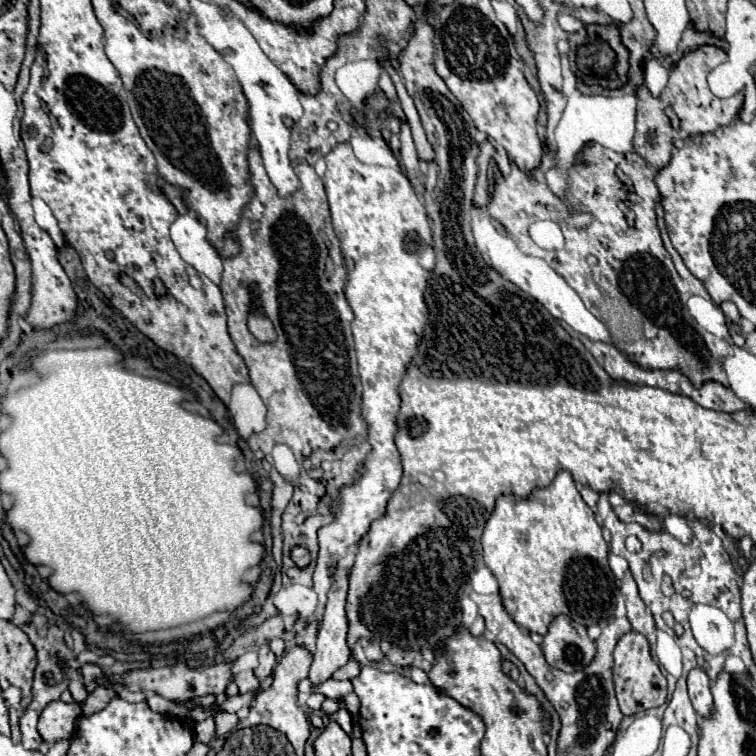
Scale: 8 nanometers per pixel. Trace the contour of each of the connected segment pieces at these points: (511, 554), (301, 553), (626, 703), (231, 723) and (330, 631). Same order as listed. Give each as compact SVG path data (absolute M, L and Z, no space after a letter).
M558 472L550 486L536 488L528 498L514 494L498 496L494 512L482 532L482 548L484 562L500 584L500 596L506 612L528 632L544 636L548 624L560 614L566 614L584 626L598 624L612 616L616 606L616 578L608 566L608 544L594 512L582 500L570 472Z
M294 546L292 552L290 552L290 558L296 562L298 568L306 568L310 564L310 552L304 548L304 546Z
M638 632L624 634L613 652L613 681L618 704L624 716L632 716L640 710L656 708L666 700L666 678L662 676L658 664L650 656L648 640Z
M220 712L214 716L216 736L224 736L235 729L238 724L235 714Z
M332 568L332 588L328 590L328 602L326 602L326 612L318 630L318 640L316 640L316 652L314 660L310 666L310 680L320 684L332 676L340 666L344 666L350 660L350 648L348 648L348 620L344 612L346 604L346 592L348 592L348 572Z

